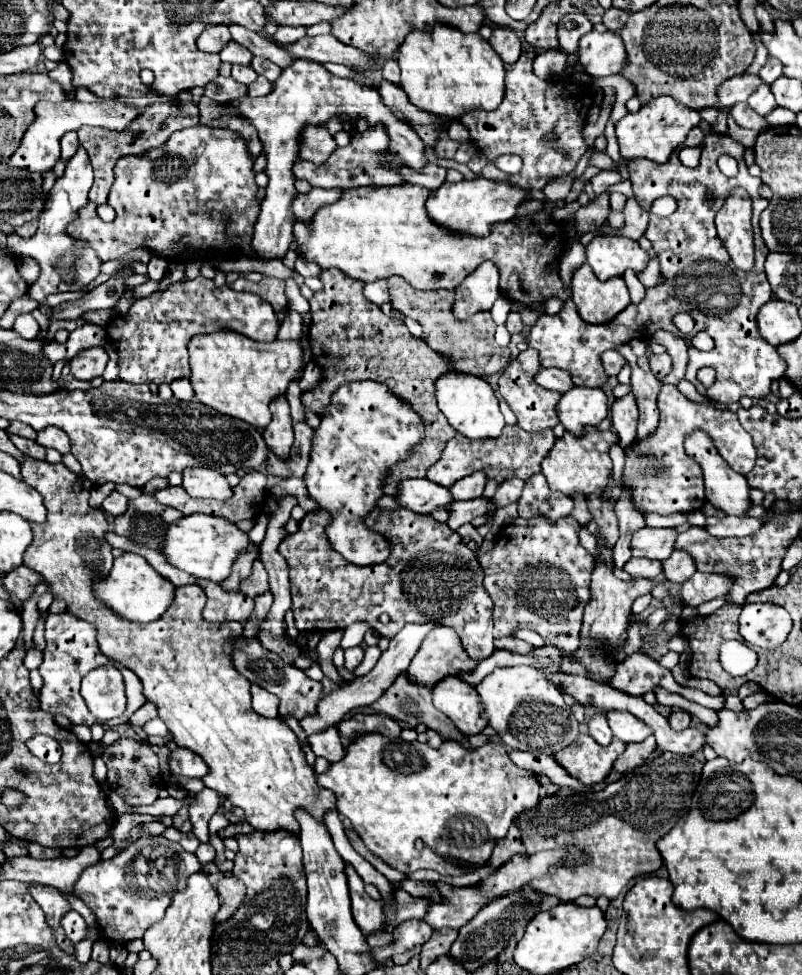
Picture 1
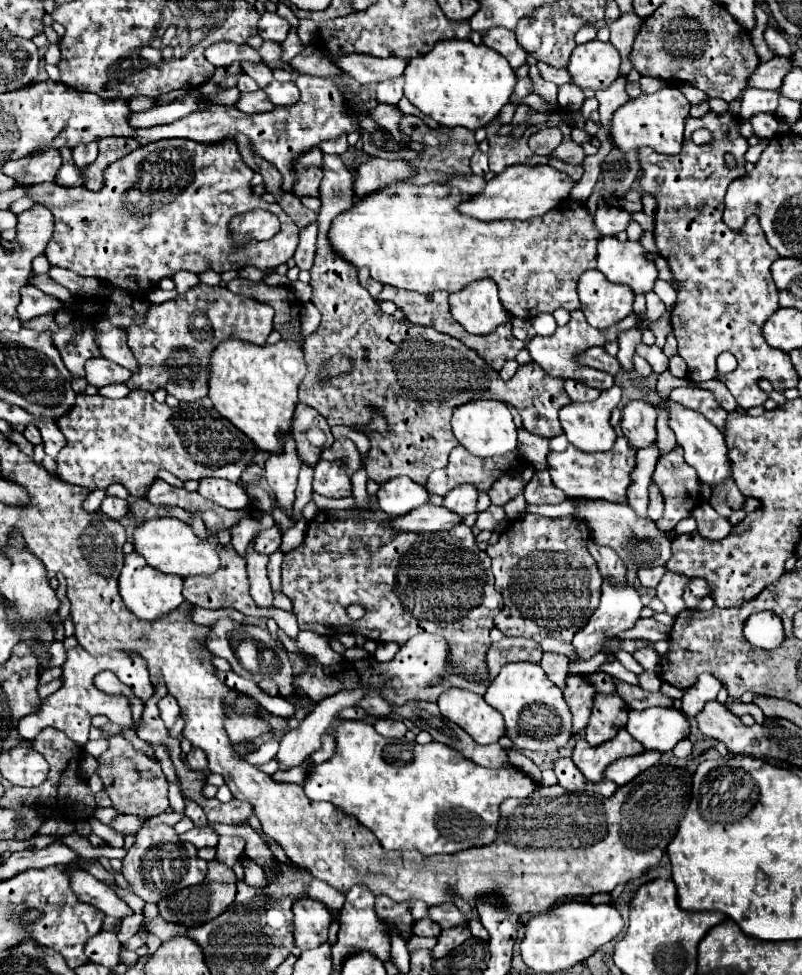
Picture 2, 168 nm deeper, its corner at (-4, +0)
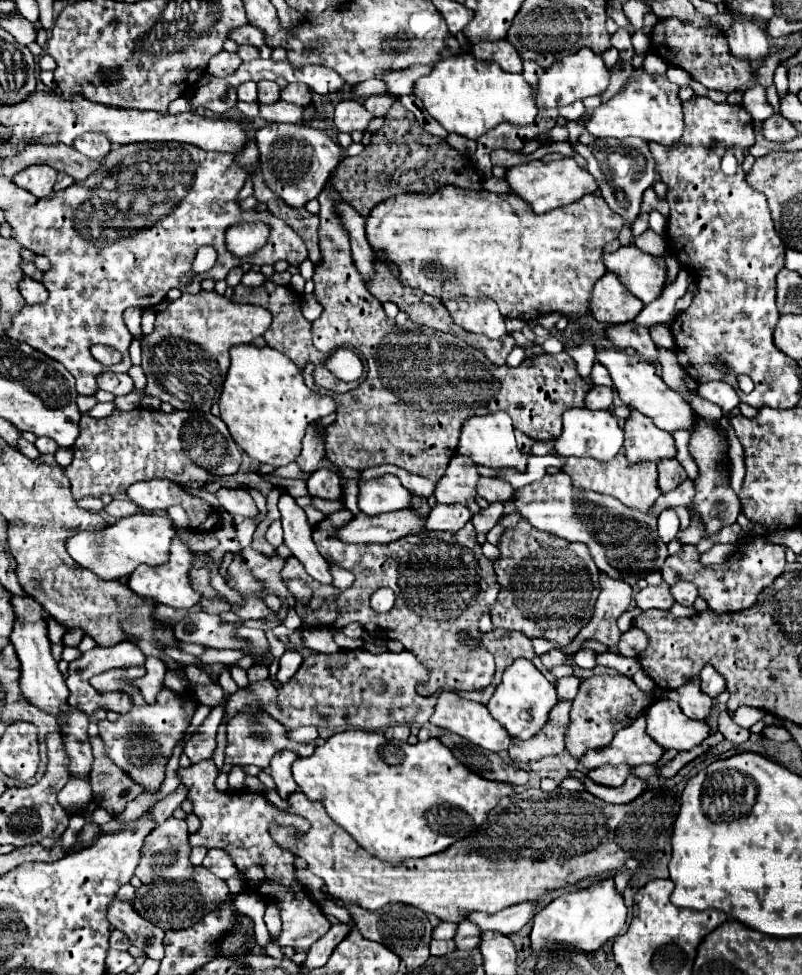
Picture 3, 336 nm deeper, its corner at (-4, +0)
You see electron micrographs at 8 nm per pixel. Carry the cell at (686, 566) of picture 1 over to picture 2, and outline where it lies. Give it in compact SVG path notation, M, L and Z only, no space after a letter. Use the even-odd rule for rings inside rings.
M666 571L664 577L662 577L662 581L658 583L656 597L660 601L664 601L668 615L676 617L682 609L686 609L686 605L682 603L682 593L684 593L684 587L686 587L688 581L690 581L690 577L684 575L684 573Z

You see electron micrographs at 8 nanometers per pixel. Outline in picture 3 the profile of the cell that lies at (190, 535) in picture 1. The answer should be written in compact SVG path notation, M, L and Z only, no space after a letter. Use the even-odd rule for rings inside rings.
M138 513L132 517L118 519L112 525L106 525L102 531L88 533L80 531L66 539L66 549L70 557L84 569L94 571L98 577L112 581L124 575L130 575L140 563L146 565L162 565L168 559L168 549L174 537L174 527L168 517Z

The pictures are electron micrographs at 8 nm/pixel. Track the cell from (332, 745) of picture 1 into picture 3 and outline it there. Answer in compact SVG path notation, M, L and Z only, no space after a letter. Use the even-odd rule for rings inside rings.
M238 713L238 715L234 715L234 719L230 719L228 727L226 727L226 739L228 739L226 763L230 763L230 765L256 765L260 769L268 769L268 763L276 751L288 749L288 751L296 751L300 757L310 757L316 749L314 743L302 745L302 743L290 741L288 733L282 731L282 723L272 719L268 713L256 713L256 715Z

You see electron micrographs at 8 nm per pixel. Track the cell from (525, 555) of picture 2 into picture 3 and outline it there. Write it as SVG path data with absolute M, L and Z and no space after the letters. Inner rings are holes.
M520 521L514 529L506 529L498 549L502 551L502 559L494 563L494 569L500 595L490 611L494 627L516 629L530 639L542 637L560 649L566 647L592 619L594 603L600 593L598 573L586 547Z

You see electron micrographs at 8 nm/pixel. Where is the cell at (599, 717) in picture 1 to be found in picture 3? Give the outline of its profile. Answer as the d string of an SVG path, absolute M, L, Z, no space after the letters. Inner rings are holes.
M594 675L588 679L582 679L578 695L572 701L570 709L570 723L564 733L564 745L566 751L580 759L588 749L602 749L610 745L616 731L628 727L634 723L634 719L650 707L654 701L658 701L660 693L644 693L630 677L626 675Z

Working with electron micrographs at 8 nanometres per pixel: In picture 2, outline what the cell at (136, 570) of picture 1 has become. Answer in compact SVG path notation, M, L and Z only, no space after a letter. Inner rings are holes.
M132 551L130 555L126 555L126 563L124 563L122 573L120 573L120 595L126 603L126 607L136 617L140 617L144 621L156 621L156 619L162 619L162 617L170 615L172 611L176 611L184 603L182 577L166 575L166 573L150 567L142 559L142 555Z

